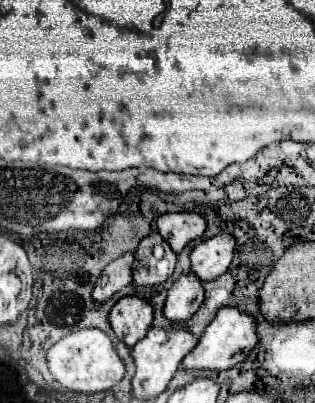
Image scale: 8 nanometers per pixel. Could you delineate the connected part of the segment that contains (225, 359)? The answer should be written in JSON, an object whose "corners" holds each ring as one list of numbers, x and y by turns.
{"corners":[[222,307,214,321,206,327,204,335,200,337,198,345,182,359,182,369,206,369,206,371,224,371,234,367,236,363,244,361,248,351,258,343,256,329,254,329,254,319,240,309,234,307]]}

